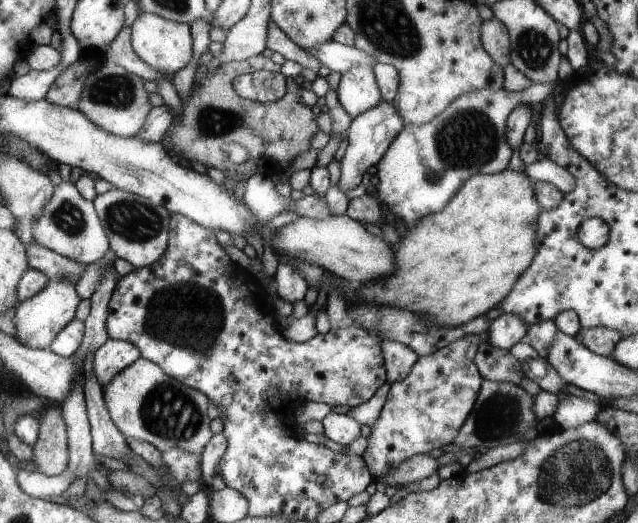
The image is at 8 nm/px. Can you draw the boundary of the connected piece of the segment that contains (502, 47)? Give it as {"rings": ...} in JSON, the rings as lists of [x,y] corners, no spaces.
{"rings":[[[492,17],[484,20],[484,25],[480,28],[480,36],[483,48],[490,54],[492,60],[504,69],[511,60],[511,38],[507,26],[498,18]]]}

